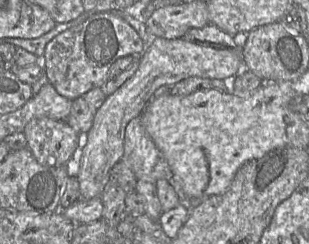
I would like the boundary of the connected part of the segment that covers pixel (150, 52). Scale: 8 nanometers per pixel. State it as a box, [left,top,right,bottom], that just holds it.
[77,37,243,200]

